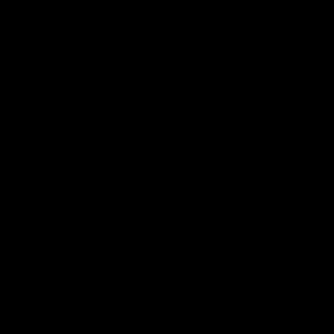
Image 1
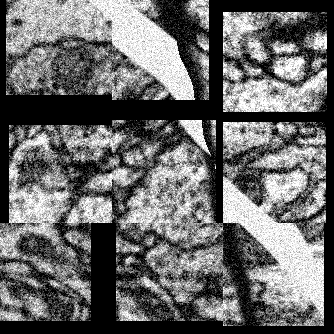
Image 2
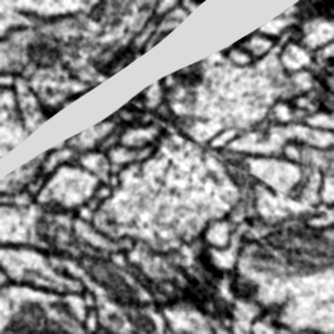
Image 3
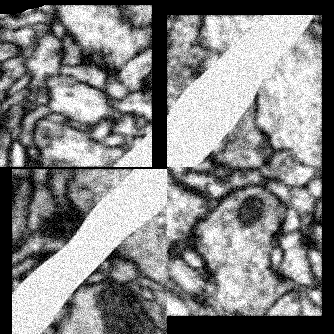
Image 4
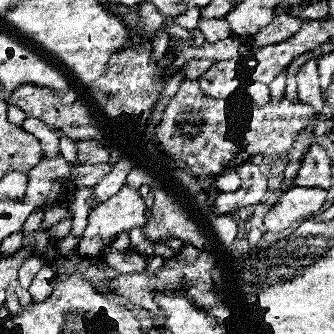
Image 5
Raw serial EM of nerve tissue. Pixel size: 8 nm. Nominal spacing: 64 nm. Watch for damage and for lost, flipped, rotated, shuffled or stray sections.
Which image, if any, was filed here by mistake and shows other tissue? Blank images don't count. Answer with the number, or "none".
none

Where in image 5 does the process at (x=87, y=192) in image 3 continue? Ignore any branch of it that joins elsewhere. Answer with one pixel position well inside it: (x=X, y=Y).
(x=127, y=211)

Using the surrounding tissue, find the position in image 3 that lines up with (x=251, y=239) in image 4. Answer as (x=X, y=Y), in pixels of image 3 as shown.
(x=214, y=83)

